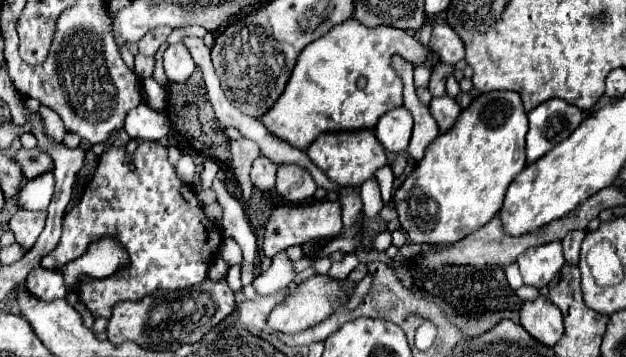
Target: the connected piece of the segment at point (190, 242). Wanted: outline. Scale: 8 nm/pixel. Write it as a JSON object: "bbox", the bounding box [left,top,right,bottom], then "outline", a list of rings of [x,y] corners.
{"bbox":[42,141,222,319],"outline":[[[144,141],[138,145],[134,153],[134,167],[128,167],[124,163],[124,149],[112,147],[104,151],[98,157],[98,167],[90,183],[86,185],[80,203],[64,215],[62,237],[56,249],[50,251],[46,257],[42,257],[44,269],[60,271],[70,261],[82,257],[88,251],[88,247],[98,239],[106,239],[106,237],[118,239],[118,243],[128,251],[130,263],[118,269],[110,277],[104,277],[104,279],[82,277],[76,285],[80,303],[84,303],[96,319],[98,317],[110,319],[114,305],[120,301],[140,301],[142,297],[152,295],[156,291],[182,291],[202,283],[208,277],[208,267],[214,255],[218,253],[218,247],[222,243],[222,233],[218,225],[206,217],[202,205],[196,199],[196,191],[192,189],[192,185],[186,185],[178,179],[176,169],[168,163],[166,153],[168,149],[164,145],[154,141]]]}

